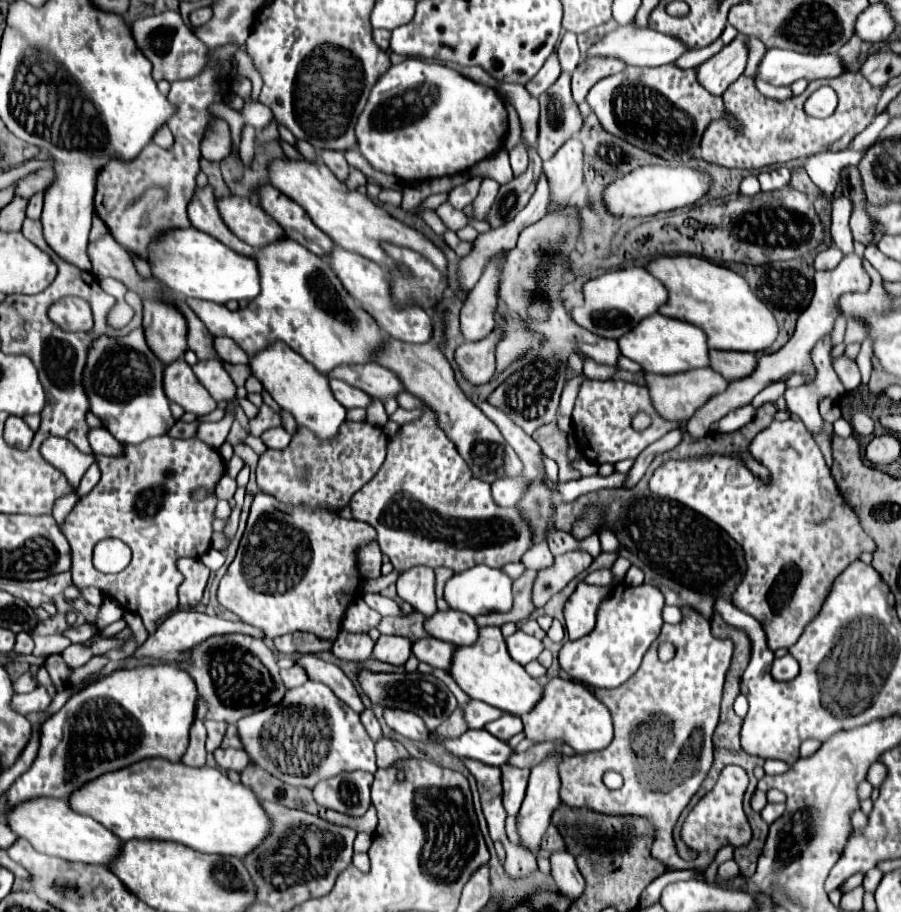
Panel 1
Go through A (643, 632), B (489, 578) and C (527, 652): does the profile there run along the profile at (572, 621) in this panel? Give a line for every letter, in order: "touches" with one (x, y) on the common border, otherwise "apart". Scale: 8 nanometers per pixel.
A: touches (595, 618)
B: apart
C: apart

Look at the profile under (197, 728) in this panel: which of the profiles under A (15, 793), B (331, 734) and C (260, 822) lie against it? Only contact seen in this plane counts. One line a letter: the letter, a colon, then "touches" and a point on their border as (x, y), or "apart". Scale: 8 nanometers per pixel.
A: touches (188, 741)
B: apart
C: touches (193, 766)

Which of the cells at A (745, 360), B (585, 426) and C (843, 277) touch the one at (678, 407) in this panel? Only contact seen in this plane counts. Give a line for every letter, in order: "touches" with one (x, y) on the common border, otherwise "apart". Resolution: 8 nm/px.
A: touches (720, 374)
B: touches (657, 410)
C: touches (709, 400)

